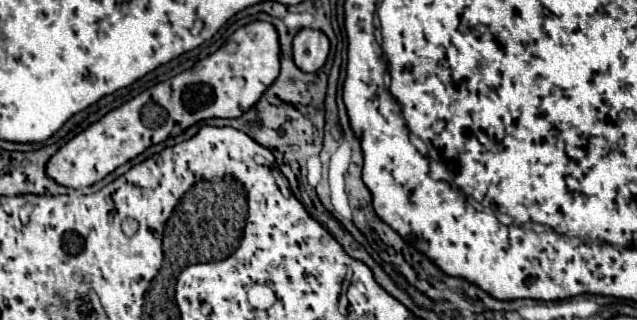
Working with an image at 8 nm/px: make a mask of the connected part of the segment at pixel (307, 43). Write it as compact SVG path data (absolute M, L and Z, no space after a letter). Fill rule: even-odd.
M301 29L293 39L293 59L303 73L321 69L329 55L329 39L323 31Z

